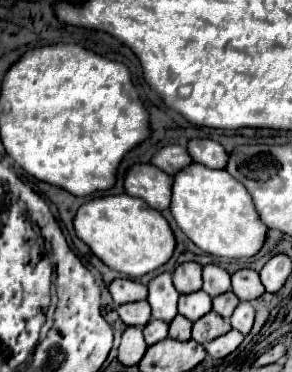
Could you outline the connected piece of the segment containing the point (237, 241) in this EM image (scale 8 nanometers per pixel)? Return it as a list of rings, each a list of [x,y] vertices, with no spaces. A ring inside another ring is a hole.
[[[190,164],[190,168],[174,176],[170,212],[182,232],[212,256],[252,258],[260,252],[268,236],[268,226],[262,224],[244,184],[238,184],[226,170],[210,170],[202,164]]]

